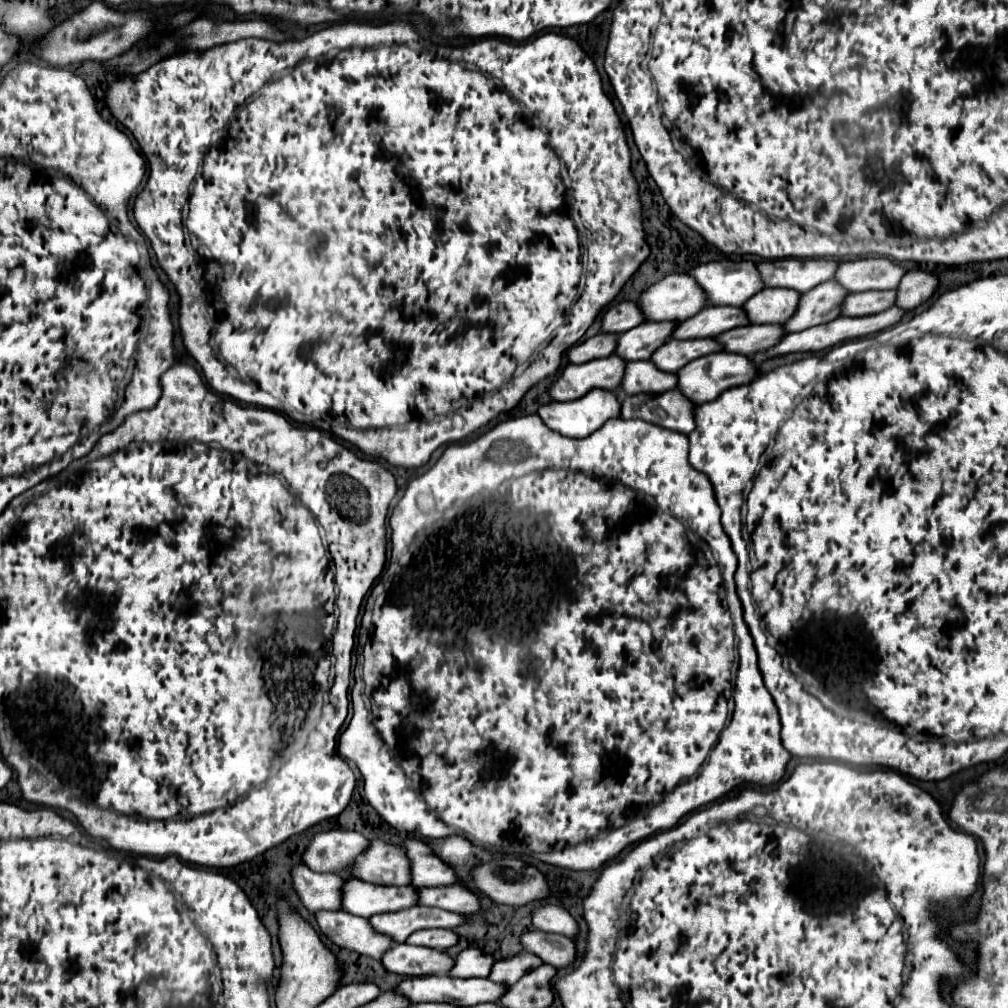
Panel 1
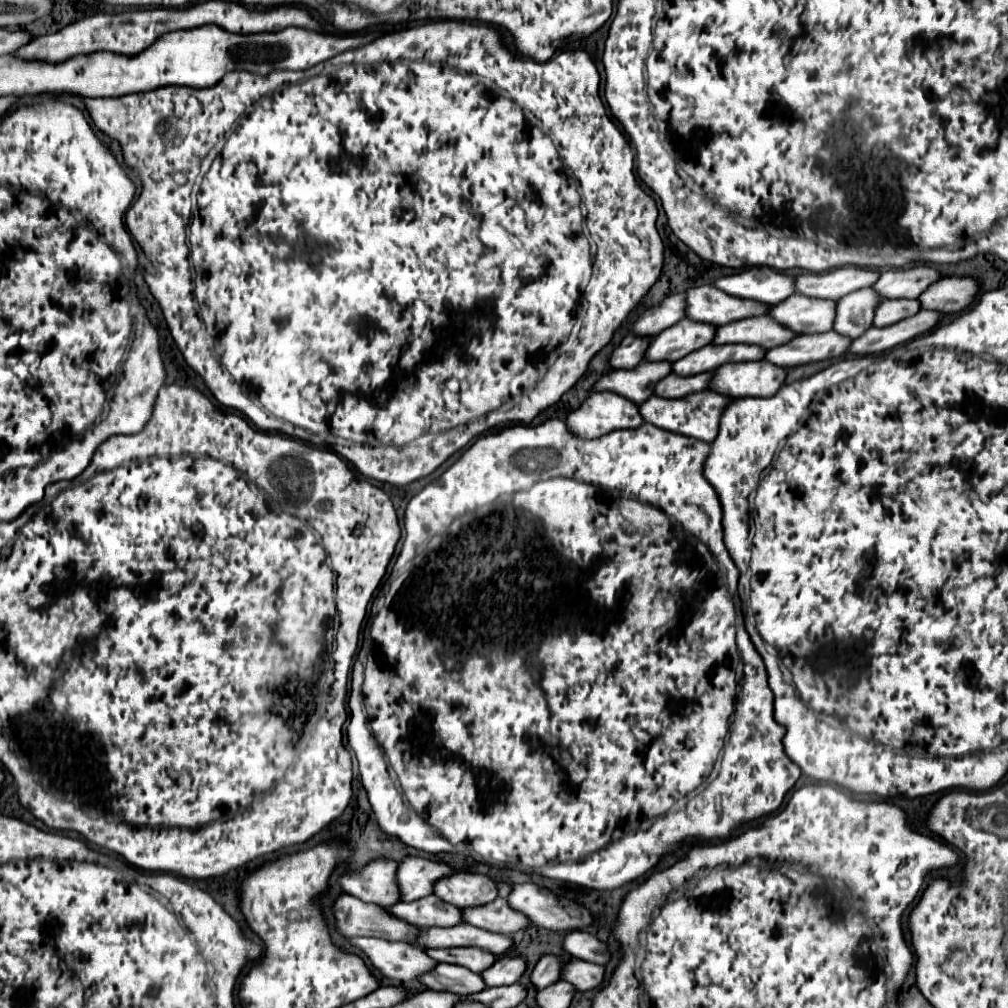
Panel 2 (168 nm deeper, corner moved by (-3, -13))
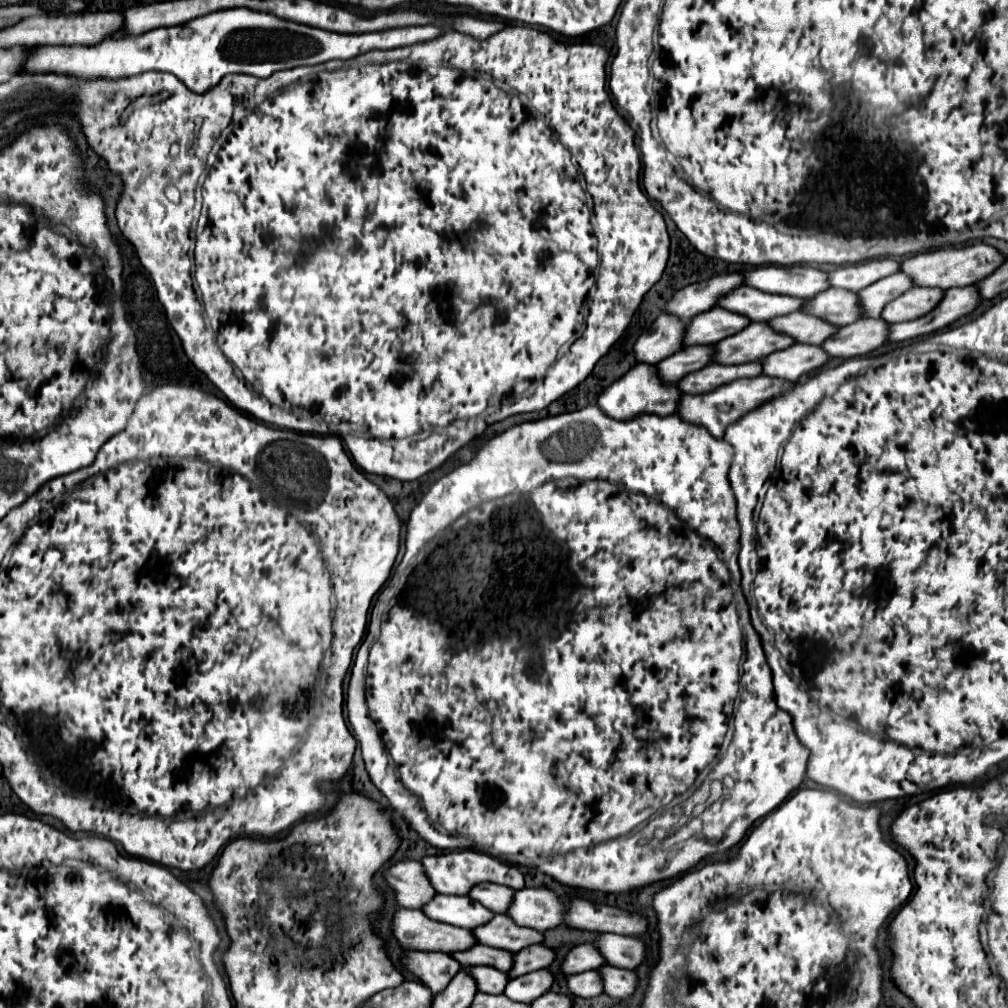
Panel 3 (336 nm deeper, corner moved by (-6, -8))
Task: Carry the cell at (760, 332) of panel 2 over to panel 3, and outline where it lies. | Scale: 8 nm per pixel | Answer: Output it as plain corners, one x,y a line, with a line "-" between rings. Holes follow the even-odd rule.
792,312
788,316
780,316
770,320
770,326
782,334
796,338
796,342
806,344
822,344
822,340
832,338
840,328
836,324
828,324
818,316
808,316
804,312

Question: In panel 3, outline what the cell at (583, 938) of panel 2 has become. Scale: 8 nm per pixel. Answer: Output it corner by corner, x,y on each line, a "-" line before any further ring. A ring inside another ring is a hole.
600,934
594,942
608,964
616,968
638,968
646,960
646,946
640,938
620,934

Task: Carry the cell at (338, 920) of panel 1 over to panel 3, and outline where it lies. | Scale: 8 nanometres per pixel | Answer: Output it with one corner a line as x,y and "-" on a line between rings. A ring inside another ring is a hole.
406,952
402,962
432,992
442,992
460,970
460,964
444,952

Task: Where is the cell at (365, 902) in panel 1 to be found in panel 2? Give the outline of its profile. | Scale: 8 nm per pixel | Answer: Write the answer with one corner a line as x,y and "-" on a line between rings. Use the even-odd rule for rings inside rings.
435,895
411,901
411,903
403,903
397,901
391,907
387,907
389,915
407,921
409,925
415,927
451,927
461,923
461,911
445,901
441,901

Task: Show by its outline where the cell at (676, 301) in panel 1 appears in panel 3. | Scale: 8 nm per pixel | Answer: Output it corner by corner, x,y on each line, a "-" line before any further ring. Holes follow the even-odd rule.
740,286
724,296
718,306
730,312
738,312
748,316
752,322
768,322
776,316
786,316
788,312
798,312
808,304
808,298
800,300
794,296
772,296
768,292
760,292
758,288

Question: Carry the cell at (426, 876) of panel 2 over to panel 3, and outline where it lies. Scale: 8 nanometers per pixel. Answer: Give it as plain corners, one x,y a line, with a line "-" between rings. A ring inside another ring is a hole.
456,850
456,852
438,854
438,856
426,856
422,860
422,864
426,866
426,874
428,874
432,886
440,894
466,896
472,890
472,886
482,884
482,882
504,884
504,886
510,886
510,888
516,888
516,890
524,888
524,878
514,864
506,864
498,858
492,858
492,856
488,856
484,852
476,852
476,850

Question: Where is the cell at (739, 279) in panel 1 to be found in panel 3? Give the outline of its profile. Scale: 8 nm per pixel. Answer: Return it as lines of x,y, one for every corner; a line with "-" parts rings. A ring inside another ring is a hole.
760,266
746,272
746,284
762,292
812,298
830,288
828,274
812,266

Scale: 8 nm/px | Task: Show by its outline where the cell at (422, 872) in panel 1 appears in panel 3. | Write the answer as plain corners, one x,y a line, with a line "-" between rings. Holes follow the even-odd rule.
486,882
486,884
474,886
468,896
472,900
478,900
480,904
484,904
494,914
504,914
504,908
508,908
508,904
512,904
512,892
516,892
516,890
508,888
508,886

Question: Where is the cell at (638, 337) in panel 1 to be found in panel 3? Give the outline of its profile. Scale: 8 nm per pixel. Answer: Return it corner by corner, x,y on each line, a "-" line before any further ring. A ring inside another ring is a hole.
712,308
692,318
686,326
684,346
690,344
718,344
720,340
744,330
750,324
746,316
728,312
724,308

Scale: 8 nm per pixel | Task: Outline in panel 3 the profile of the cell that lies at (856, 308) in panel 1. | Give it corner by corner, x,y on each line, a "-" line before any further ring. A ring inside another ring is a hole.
914,286
908,292
904,292
902,296
898,296
896,300
892,300
882,310
882,318
888,320
890,324
920,318
920,316
926,316
928,312
932,312
932,308
936,308
936,304
940,304
942,298
944,298
942,288
916,288

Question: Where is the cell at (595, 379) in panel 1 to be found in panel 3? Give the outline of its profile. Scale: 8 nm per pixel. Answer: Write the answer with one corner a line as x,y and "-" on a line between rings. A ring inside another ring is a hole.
692,346
692,348
682,348
680,352
668,356
666,360
662,360
658,364
658,372
660,378
664,382
676,382
680,380
680,376
686,376
688,372
696,372
708,364
712,364
712,348
700,348
700,346

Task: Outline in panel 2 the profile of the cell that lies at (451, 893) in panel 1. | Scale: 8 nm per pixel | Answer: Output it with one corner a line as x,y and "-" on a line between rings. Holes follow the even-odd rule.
497,897
495,901
485,905
461,909
461,917
463,923
503,935
513,935
515,931
525,929
529,925
527,917
521,917
521,913
513,911
503,897

